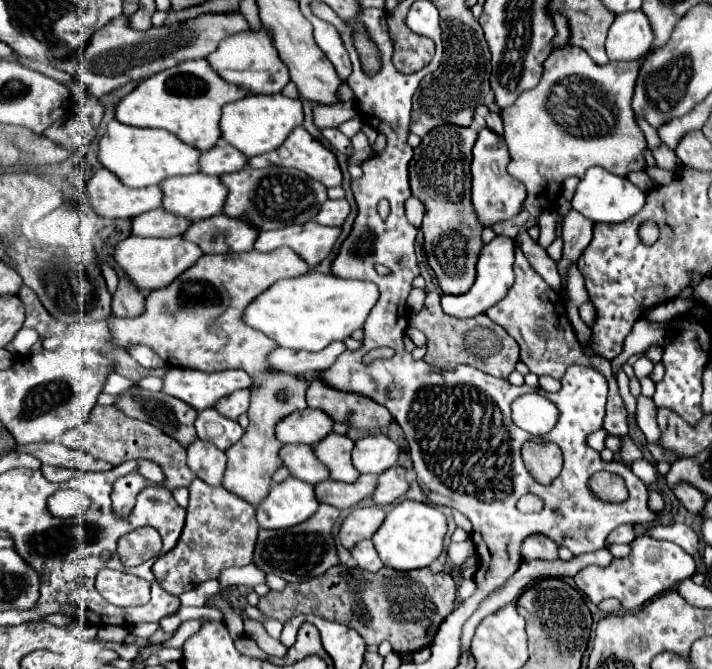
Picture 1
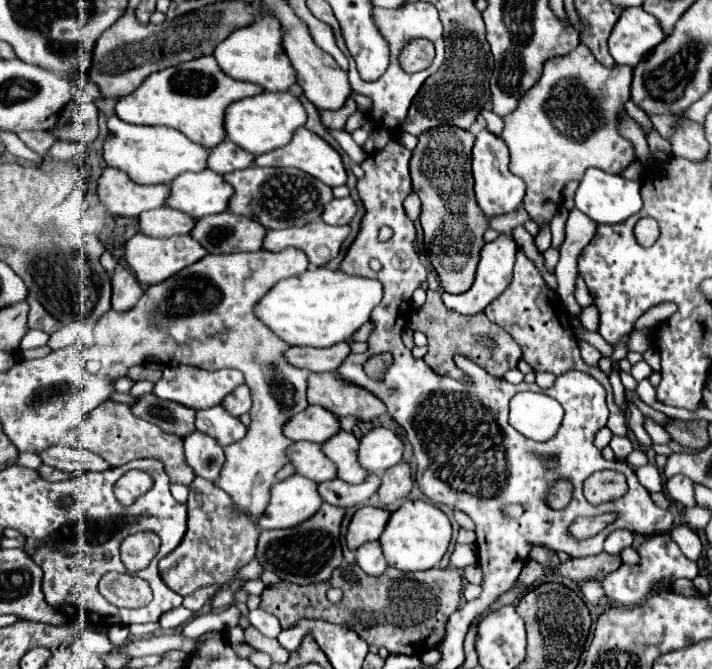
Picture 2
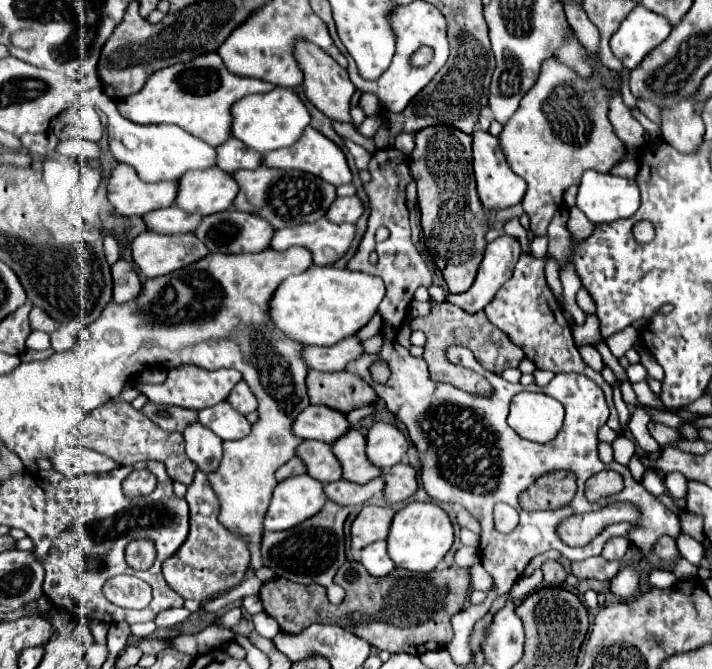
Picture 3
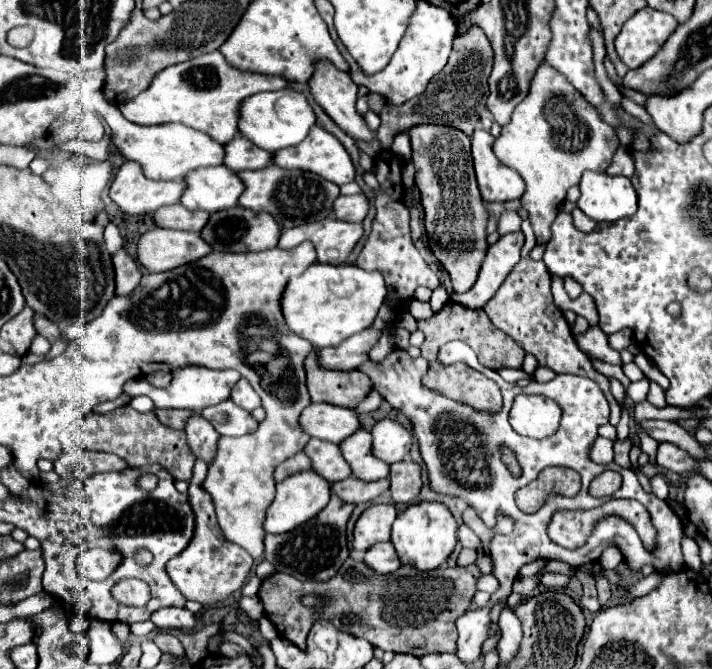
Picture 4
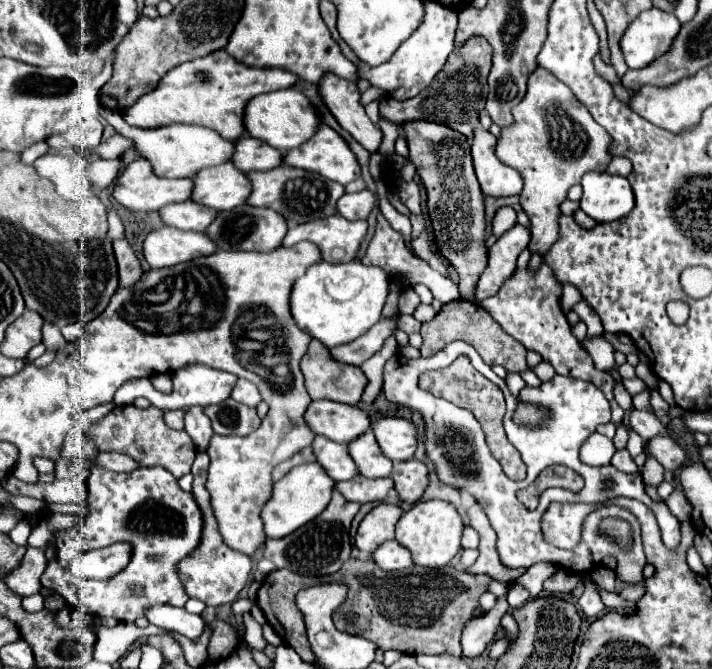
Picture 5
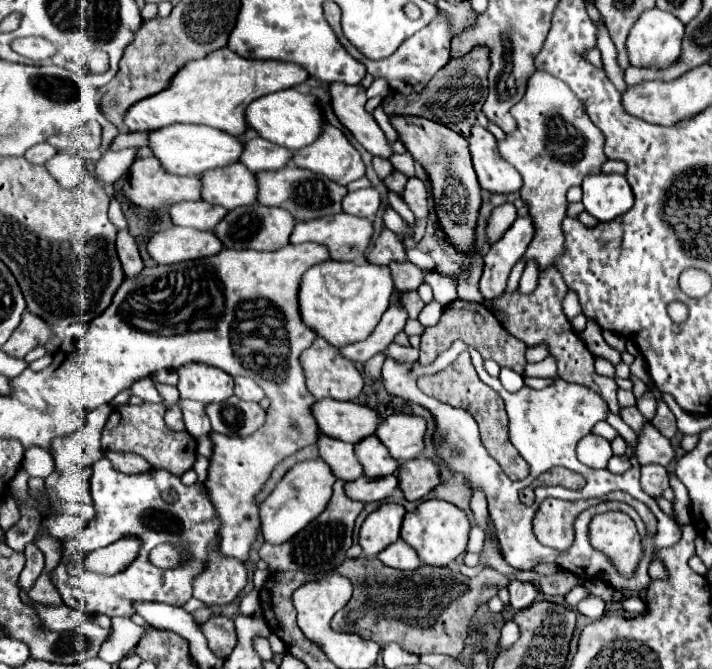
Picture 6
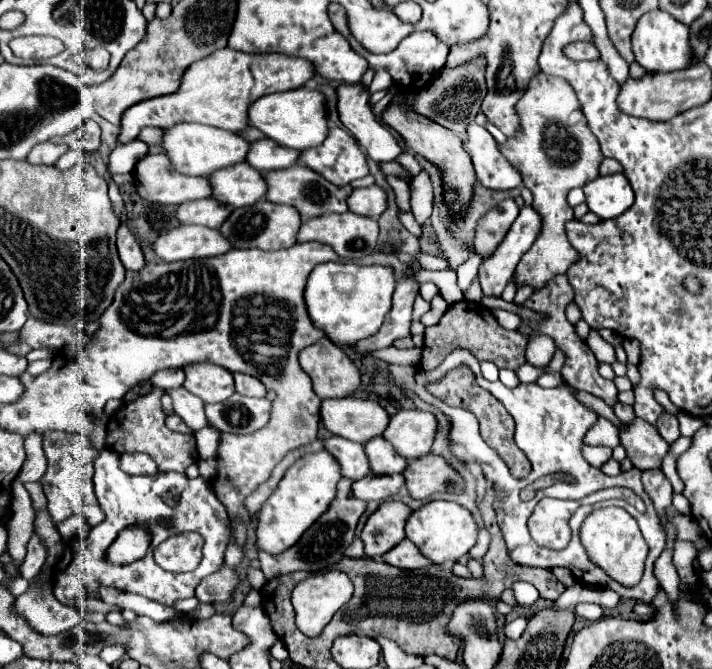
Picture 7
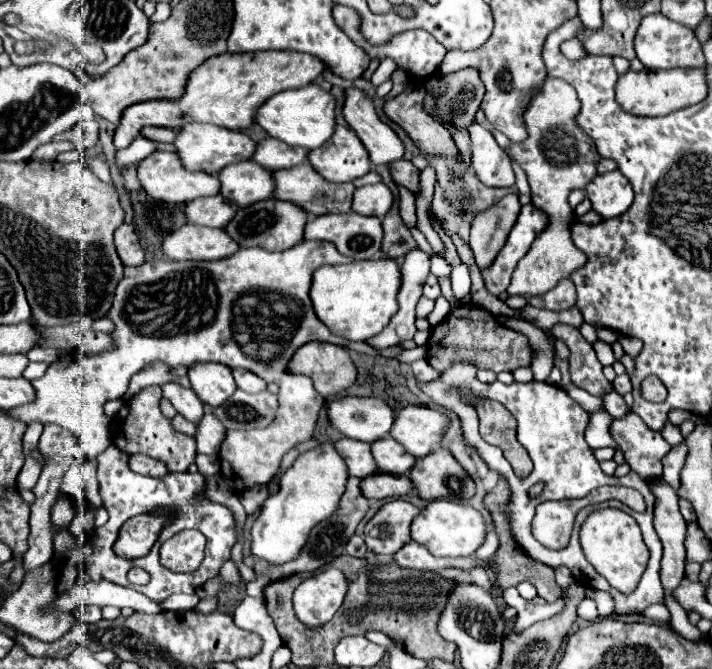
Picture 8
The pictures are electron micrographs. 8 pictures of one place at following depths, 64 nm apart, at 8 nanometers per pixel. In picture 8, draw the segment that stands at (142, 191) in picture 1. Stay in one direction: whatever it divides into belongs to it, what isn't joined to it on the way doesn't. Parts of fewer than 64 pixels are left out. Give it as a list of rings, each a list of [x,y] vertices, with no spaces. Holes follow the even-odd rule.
[[[154,152],[148,158],[144,158],[138,166],[138,178],[142,182],[142,188],[148,196],[172,204],[192,202],[202,196],[214,196],[220,192],[220,180],[206,172],[190,172],[182,166],[182,160],[176,152]]]

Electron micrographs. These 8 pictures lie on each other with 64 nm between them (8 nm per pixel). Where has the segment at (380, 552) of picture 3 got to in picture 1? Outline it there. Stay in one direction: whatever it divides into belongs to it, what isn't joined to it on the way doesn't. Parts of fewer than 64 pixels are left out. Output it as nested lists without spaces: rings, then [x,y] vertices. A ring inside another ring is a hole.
[[[362,540],[350,552],[352,552],[352,558],[358,562],[358,568],[362,568],[362,570],[378,572],[384,566],[380,556],[376,554],[376,548],[374,548],[372,540]]]

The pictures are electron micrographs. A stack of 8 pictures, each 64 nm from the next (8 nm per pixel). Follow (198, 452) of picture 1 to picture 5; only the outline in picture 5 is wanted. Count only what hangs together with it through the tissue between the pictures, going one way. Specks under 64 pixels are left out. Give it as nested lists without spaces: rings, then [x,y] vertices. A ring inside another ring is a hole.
[[[190,406],[190,408],[186,408],[184,420],[186,420],[186,428],[184,430],[192,436],[196,448],[200,452],[204,452],[208,448],[208,442],[210,442],[212,434],[214,434],[212,432],[212,424],[210,424],[208,416],[204,414],[204,408],[202,406]]]

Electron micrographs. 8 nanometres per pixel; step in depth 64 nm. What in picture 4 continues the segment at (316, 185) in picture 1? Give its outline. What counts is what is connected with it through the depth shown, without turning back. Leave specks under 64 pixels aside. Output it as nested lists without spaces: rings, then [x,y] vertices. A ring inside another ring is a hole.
[[[276,164],[264,170],[254,170],[254,172],[246,170],[246,172],[240,172],[238,176],[246,184],[244,194],[240,196],[240,206],[256,212],[260,210],[272,212],[276,220],[284,224],[284,228],[306,224],[312,220],[324,220],[326,216],[332,214],[332,204],[340,194],[340,188],[334,182],[320,178],[318,174],[304,172],[304,170],[284,170]]]

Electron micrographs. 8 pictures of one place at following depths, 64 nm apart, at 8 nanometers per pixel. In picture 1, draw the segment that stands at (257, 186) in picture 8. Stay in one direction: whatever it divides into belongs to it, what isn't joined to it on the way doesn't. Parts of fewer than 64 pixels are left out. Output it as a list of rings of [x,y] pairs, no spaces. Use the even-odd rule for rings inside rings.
[[[202,172],[166,178],[166,182],[160,186],[164,188],[164,210],[176,212],[190,220],[202,220],[220,214],[228,196],[228,188],[218,176]]]

